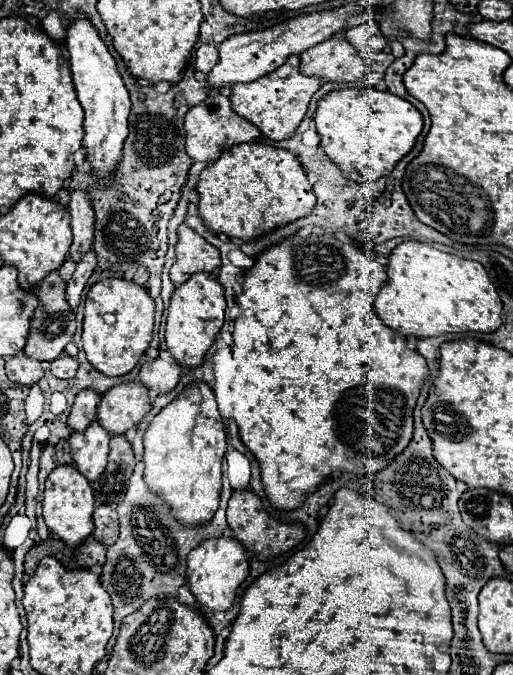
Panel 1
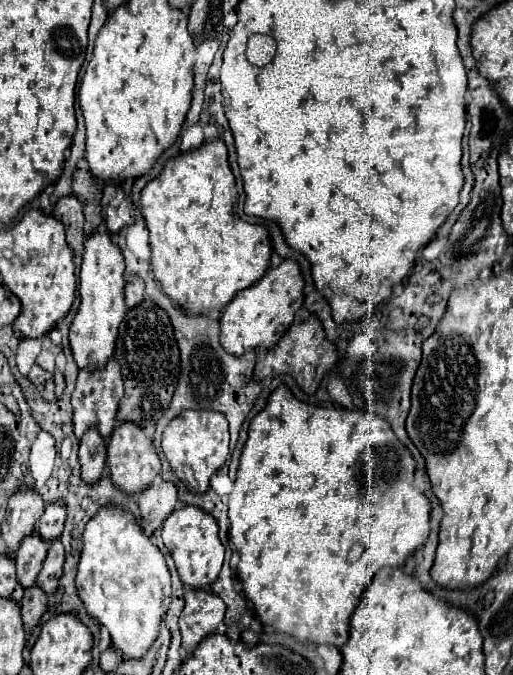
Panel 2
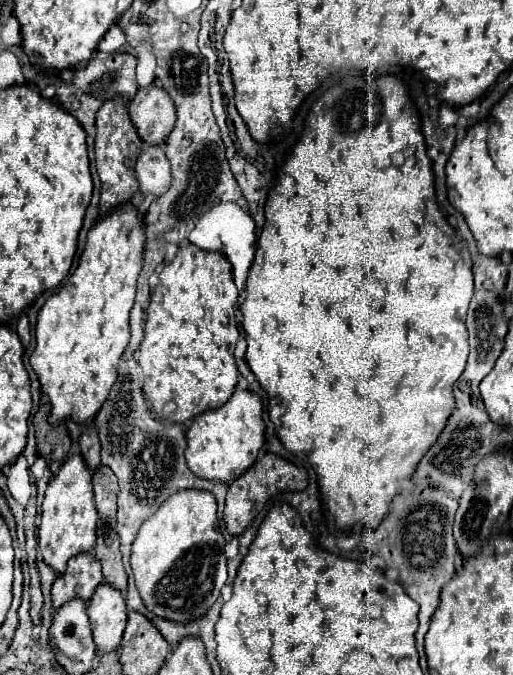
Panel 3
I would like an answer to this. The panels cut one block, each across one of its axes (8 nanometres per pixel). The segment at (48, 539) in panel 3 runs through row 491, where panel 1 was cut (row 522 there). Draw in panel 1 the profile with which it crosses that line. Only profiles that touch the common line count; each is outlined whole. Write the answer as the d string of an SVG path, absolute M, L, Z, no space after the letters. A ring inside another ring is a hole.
M58 466L54 468L46 478L46 492L42 500L44 508L44 520L52 532L58 534L62 542L68 546L76 546L86 538L86 534L92 534L92 512L94 512L94 490L90 488L90 482L74 468L74 466Z

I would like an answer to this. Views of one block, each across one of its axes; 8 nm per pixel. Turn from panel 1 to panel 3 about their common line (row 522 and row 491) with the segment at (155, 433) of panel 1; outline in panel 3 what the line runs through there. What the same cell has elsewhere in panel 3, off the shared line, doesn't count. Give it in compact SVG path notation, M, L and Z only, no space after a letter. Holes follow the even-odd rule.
M182 490L170 496L158 512L146 520L132 544L132 572L136 588L146 604L146 608L170 622L190 622L206 616L220 596L226 582L226 556L224 556L224 536L216 522L216 498L202 490Z

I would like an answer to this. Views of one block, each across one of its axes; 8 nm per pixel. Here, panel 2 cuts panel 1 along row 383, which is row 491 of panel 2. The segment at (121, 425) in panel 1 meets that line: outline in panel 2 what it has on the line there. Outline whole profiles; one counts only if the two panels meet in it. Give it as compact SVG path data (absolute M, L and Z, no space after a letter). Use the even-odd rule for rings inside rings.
M130 422L118 424L114 428L110 442L108 442L108 460L106 462L108 462L112 482L118 484L118 488L122 488L124 492L130 492L130 494L142 492L160 474L160 458L156 454L152 438L148 438L144 434L144 430L138 428L138 424L130 424Z

